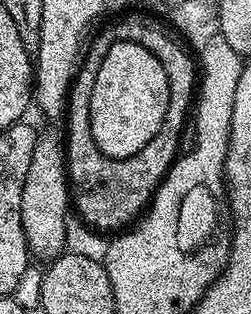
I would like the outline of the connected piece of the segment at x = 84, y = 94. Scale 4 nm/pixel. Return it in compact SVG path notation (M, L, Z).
M103 26L96 33L94 41L89 42L71 83L64 112L65 162L72 203L80 219L98 231L118 231L129 226L132 223L130 221L134 218L137 220L151 204L156 189L179 156L179 137L190 113L189 109L180 109L180 113L172 113L172 106L168 104L166 117L157 135L154 135L141 151L124 160L114 159L101 151L94 143L93 132L90 131L90 98L102 59L106 57L113 43L118 41L117 37L108 37L108 30Z

